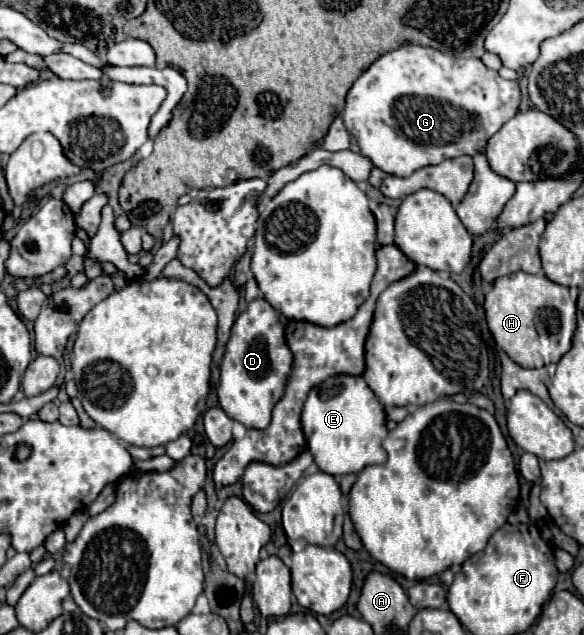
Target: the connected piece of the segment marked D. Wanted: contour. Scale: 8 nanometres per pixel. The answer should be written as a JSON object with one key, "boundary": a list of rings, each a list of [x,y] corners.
{"boundary":[[[259,297],[247,305],[231,327],[231,337],[221,363],[217,396],[221,409],[245,427],[265,429],[271,423],[275,403],[285,393],[293,365],[293,353],[285,341],[285,325],[287,317]]]}

